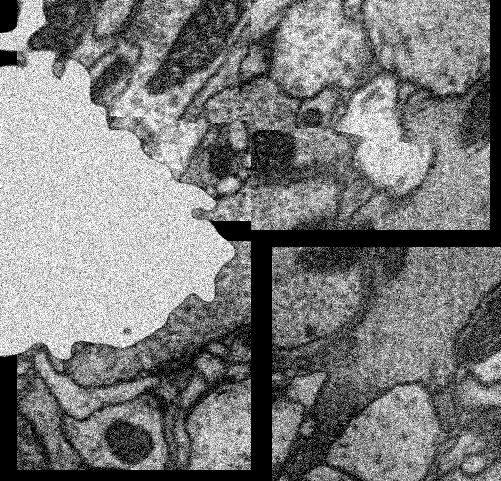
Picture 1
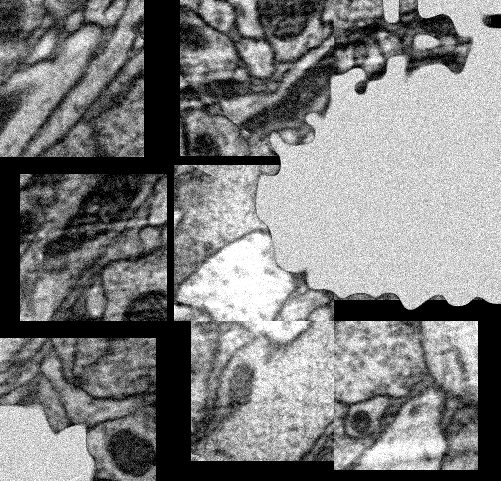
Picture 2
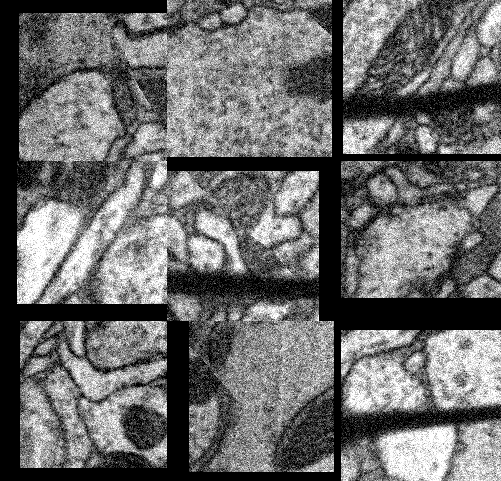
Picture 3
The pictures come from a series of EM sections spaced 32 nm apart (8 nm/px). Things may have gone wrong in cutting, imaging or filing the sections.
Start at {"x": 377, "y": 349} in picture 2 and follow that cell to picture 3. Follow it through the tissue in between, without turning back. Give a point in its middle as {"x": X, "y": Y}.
{"x": 378, "y": 402}

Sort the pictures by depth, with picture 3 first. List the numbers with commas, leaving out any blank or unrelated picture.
3, 1, 2

